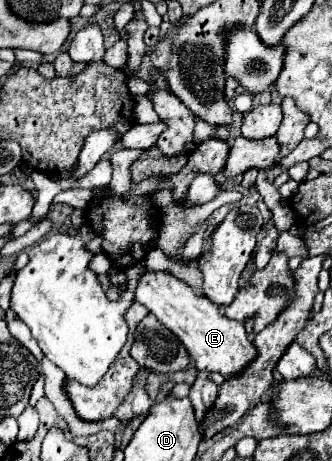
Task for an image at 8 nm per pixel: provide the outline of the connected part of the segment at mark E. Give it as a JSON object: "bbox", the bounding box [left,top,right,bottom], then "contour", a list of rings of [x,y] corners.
{"bbox":[134,272,256,378],"contour":[[[146,272],[136,286],[134,298],[182,340],[200,372],[220,372],[224,378],[234,378],[256,358],[256,346],[240,322],[222,316],[216,304],[194,294],[186,282],[168,272]]]}

